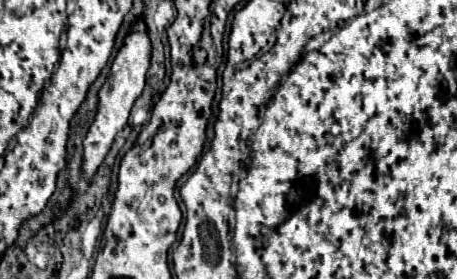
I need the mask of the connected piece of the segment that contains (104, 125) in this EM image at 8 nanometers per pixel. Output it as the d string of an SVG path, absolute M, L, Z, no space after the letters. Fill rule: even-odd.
M137 19L131 25L131 29L129 29L129 33L127 33L127 37L125 37L125 41L123 41L113 65L111 65L109 77L99 91L97 117L95 117L93 125L89 127L89 133L83 141L83 173L85 173L85 179L93 177L97 167L103 163L107 151L111 149L115 135L125 127L129 111L145 87L145 75L149 69L149 61L151 61L151 41L149 41L147 25L141 19Z

